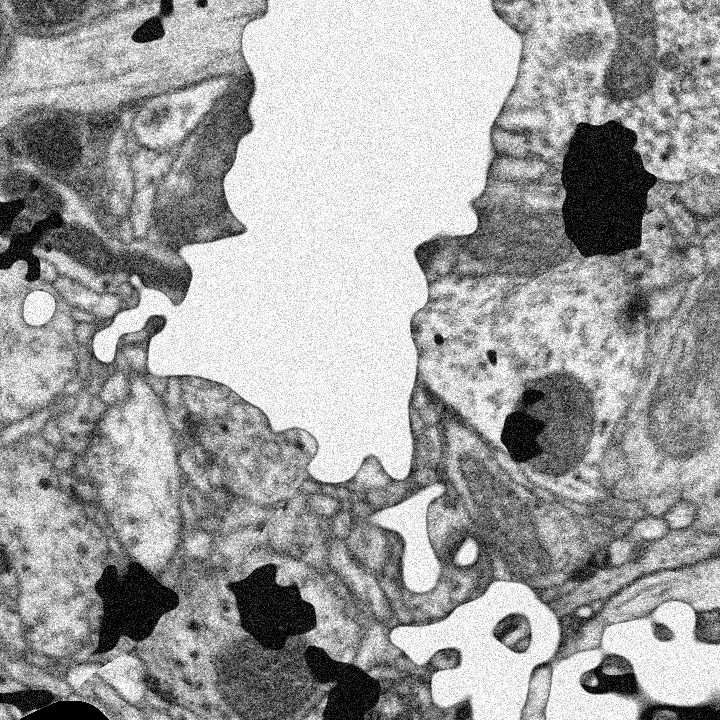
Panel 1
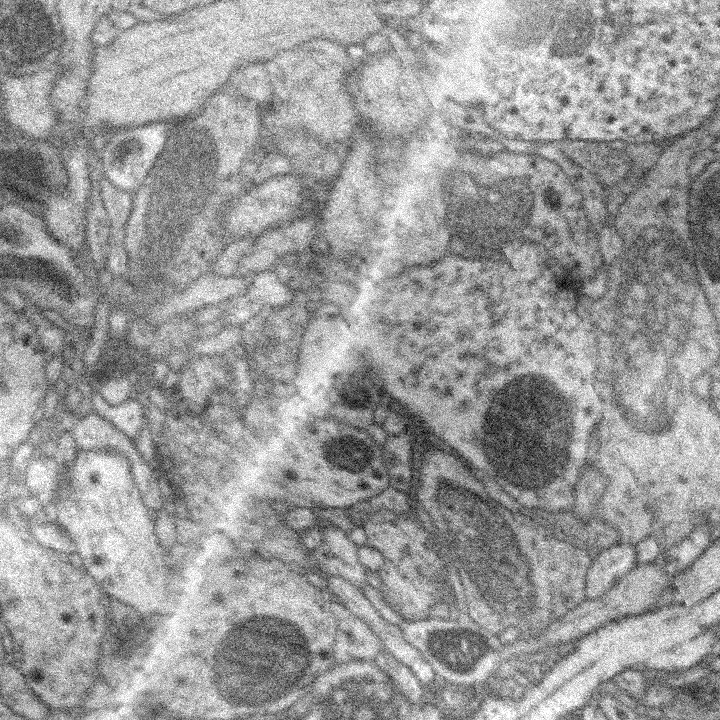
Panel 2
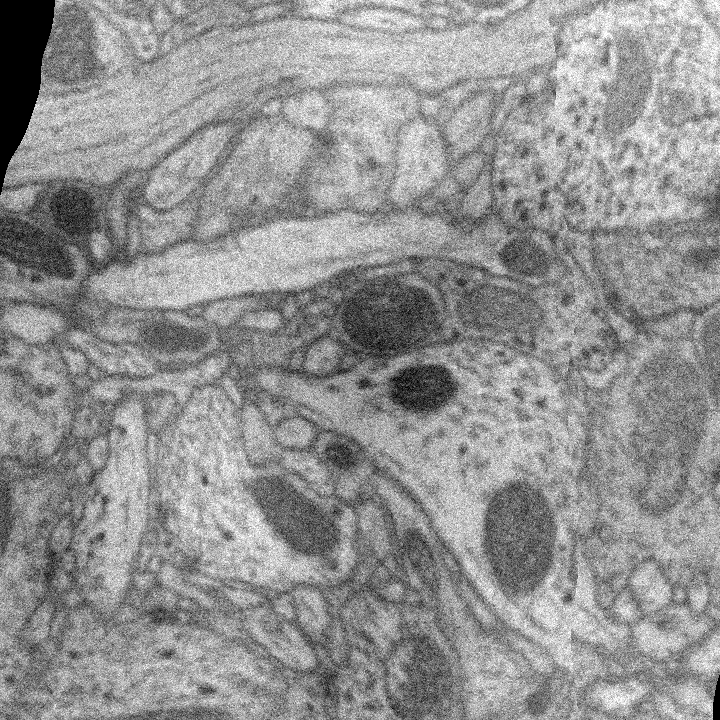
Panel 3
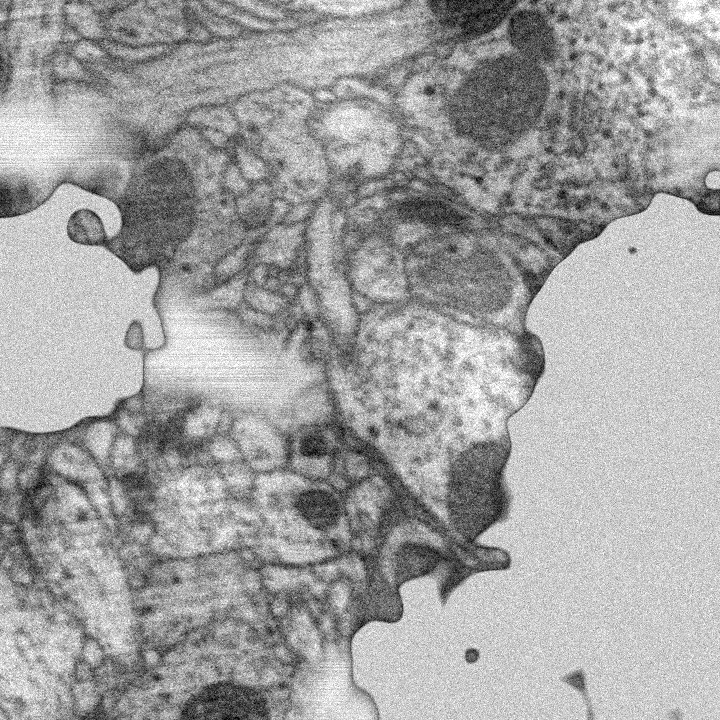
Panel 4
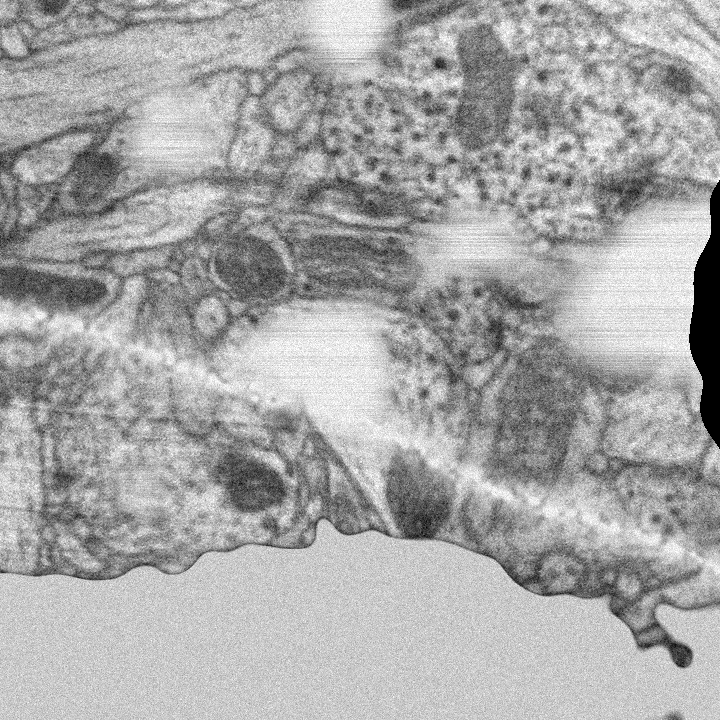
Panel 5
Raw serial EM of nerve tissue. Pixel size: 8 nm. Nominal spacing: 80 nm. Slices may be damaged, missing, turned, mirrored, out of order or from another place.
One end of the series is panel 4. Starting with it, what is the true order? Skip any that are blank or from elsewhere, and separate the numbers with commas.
4, 2, 1, 5, 3

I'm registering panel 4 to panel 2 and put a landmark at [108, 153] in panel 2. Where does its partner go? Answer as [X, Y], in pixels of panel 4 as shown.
[80, 177]

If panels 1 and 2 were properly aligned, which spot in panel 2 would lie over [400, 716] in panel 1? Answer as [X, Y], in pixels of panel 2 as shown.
[385, 708]

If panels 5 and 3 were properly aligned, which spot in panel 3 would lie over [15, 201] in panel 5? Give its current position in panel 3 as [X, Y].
[138, 235]

